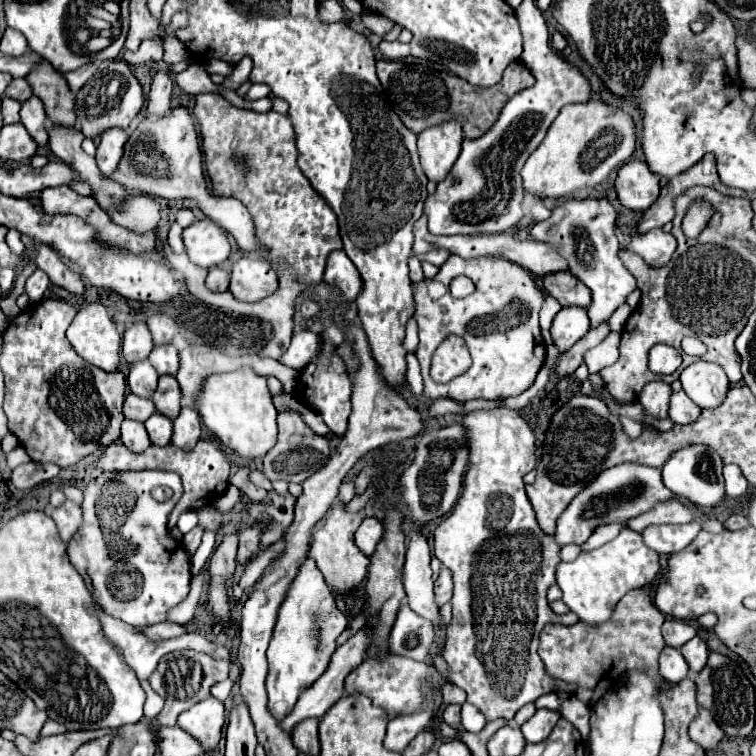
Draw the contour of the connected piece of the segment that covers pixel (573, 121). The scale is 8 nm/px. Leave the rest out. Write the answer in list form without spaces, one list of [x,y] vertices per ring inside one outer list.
[[[590,99],[578,105],[566,105],[548,129],[546,139],[528,157],[522,167],[526,193],[540,197],[572,197],[584,189],[598,187],[608,173],[628,161],[636,149],[636,125],[632,115],[604,101]]]

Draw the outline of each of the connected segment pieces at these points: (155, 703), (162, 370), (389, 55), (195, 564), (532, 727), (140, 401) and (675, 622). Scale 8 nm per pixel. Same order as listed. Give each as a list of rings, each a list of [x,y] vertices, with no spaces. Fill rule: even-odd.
[[[142,681],[142,687],[144,687],[144,691],[146,691],[144,717],[146,717],[146,719],[154,719],[154,717],[160,713],[162,705],[164,705],[164,699],[162,699],[158,693],[154,693],[154,691],[152,691],[152,687],[150,687],[150,683],[148,683],[148,681]]]
[[[174,345],[154,347],[148,361],[154,365],[158,375],[176,375],[178,371],[178,351]]]
[[[380,41],[378,49],[380,49],[384,59],[394,59],[394,61],[410,55],[410,47],[406,43],[400,43],[400,41],[392,41],[392,43],[390,41]]]
[[[206,531],[206,533],[204,533],[204,537],[202,537],[200,547],[196,549],[196,553],[194,553],[194,557],[192,557],[192,565],[190,565],[192,577],[194,577],[194,575],[198,575],[198,573],[204,569],[204,565],[206,565],[208,557],[210,557],[210,555],[212,555],[212,551],[214,551],[214,545],[216,545],[216,535],[214,535],[212,531]]]
[[[538,709],[534,713],[534,717],[522,725],[522,733],[524,733],[526,741],[530,741],[530,743],[544,741],[550,735],[550,731],[554,729],[554,725],[558,723],[558,719],[560,719],[558,711]]]
[[[134,393],[126,395],[126,401],[124,401],[124,417],[126,419],[134,419],[134,421],[144,423],[152,413],[156,413],[156,407],[150,399],[138,397]]]
[[[666,619],[662,625],[662,635],[664,635],[666,645],[682,647],[684,643],[688,643],[696,635],[696,629],[680,619]]]

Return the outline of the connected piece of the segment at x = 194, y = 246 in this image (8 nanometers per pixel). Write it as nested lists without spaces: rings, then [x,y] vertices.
[[[202,219],[184,229],[184,247],[192,263],[198,267],[216,267],[230,255],[226,231],[210,219]]]

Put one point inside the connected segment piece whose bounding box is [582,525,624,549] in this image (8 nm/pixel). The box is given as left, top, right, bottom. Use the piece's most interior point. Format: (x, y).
(606, 533)

